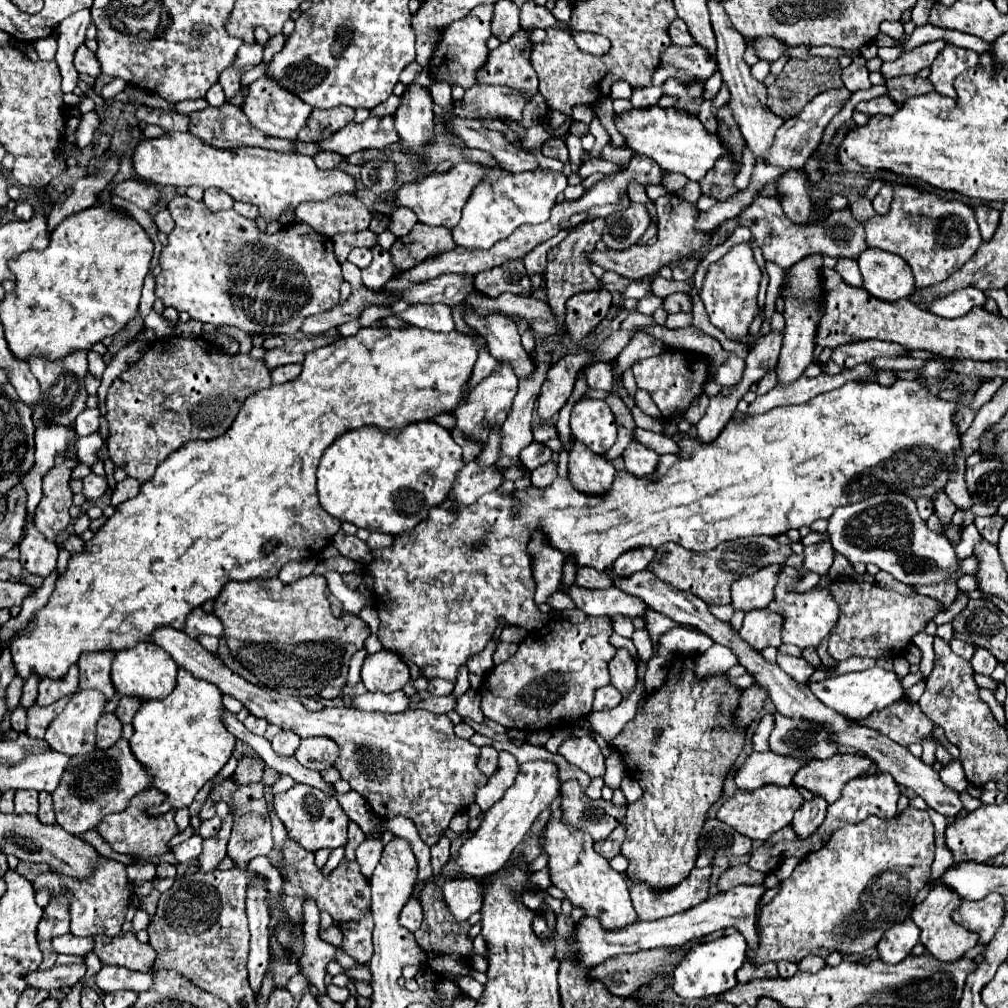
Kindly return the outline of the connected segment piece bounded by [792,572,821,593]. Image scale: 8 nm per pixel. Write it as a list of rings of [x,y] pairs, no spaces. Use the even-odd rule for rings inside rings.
[[[809,572],[804,577],[804,579],[798,585],[796,585],[796,587],[792,587],[792,589],[794,589],[794,591],[798,591],[799,593],[804,593],[804,591],[807,591],[808,589],[811,589],[812,587],[816,586],[820,578],[820,575]]]

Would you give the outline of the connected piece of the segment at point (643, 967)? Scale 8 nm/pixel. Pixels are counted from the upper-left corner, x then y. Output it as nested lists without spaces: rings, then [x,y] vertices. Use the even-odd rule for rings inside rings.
[[[660,947],[660,949],[648,949],[648,951],[638,951],[638,953],[632,953],[632,955],[616,955],[616,957],[610,957],[608,961],[596,965],[590,973],[590,977],[594,979],[600,979],[614,995],[618,997],[630,997],[634,991],[638,991],[650,977],[654,975],[660,975],[660,973],[666,973],[666,975],[672,975],[676,965],[688,955],[690,949],[684,949],[684,947]]]

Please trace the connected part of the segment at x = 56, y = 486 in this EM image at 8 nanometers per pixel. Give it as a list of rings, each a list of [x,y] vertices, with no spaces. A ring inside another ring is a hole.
[[[72,449],[66,455],[66,459],[68,461],[64,465],[54,465],[54,469],[50,469],[44,477],[44,497],[36,507],[34,517],[38,531],[44,533],[44,537],[52,543],[60,533],[64,533],[70,527],[72,521],[68,513],[68,509],[72,507],[72,491],[68,489],[68,481],[70,471],[76,465],[72,463],[72,459],[76,459],[76,451]]]

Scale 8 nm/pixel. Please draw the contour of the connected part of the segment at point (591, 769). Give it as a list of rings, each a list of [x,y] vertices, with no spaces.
[[[584,735],[584,737],[568,739],[560,745],[558,753],[564,755],[568,763],[572,763],[572,765],[580,767],[584,773],[588,773],[590,777],[604,777],[604,773],[606,773],[604,755],[592,737]]]

